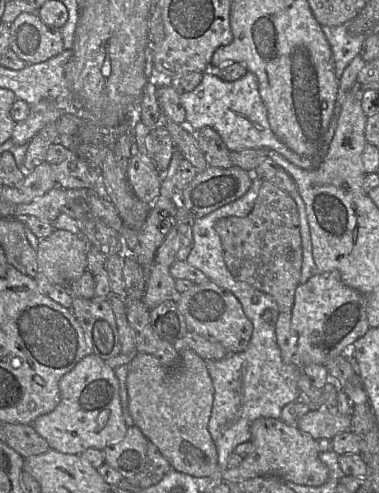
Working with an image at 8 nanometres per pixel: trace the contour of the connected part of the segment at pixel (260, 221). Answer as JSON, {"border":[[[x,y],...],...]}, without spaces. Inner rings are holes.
{"border":[[[269,181],[260,183],[252,211],[246,217],[226,217],[215,224],[226,266],[242,282],[271,295],[280,312],[291,313],[295,291],[301,284],[303,248],[296,202]]]}

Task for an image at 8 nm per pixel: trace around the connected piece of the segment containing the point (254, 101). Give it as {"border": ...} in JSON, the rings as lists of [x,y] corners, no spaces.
{"border":[[[214,70],[204,72],[201,83],[193,91],[181,94],[180,99],[185,109],[185,125],[194,132],[204,127],[214,129],[230,152],[269,149],[300,168],[311,170],[317,167],[312,160],[292,151],[273,133],[267,109],[259,94],[257,77],[251,72],[247,71],[243,77],[232,82],[223,81]]]}

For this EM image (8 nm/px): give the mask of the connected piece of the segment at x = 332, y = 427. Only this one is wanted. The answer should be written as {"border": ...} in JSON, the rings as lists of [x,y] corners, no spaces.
{"border":[[[312,409],[298,418],[295,425],[315,440],[331,440],[337,434],[351,430],[351,418],[337,413],[335,409]]]}

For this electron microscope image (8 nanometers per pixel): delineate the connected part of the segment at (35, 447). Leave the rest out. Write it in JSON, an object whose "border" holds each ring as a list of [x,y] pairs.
{"border":[[[3,423],[5,442],[23,458],[45,453],[50,449],[47,441],[41,437],[32,424]]]}

